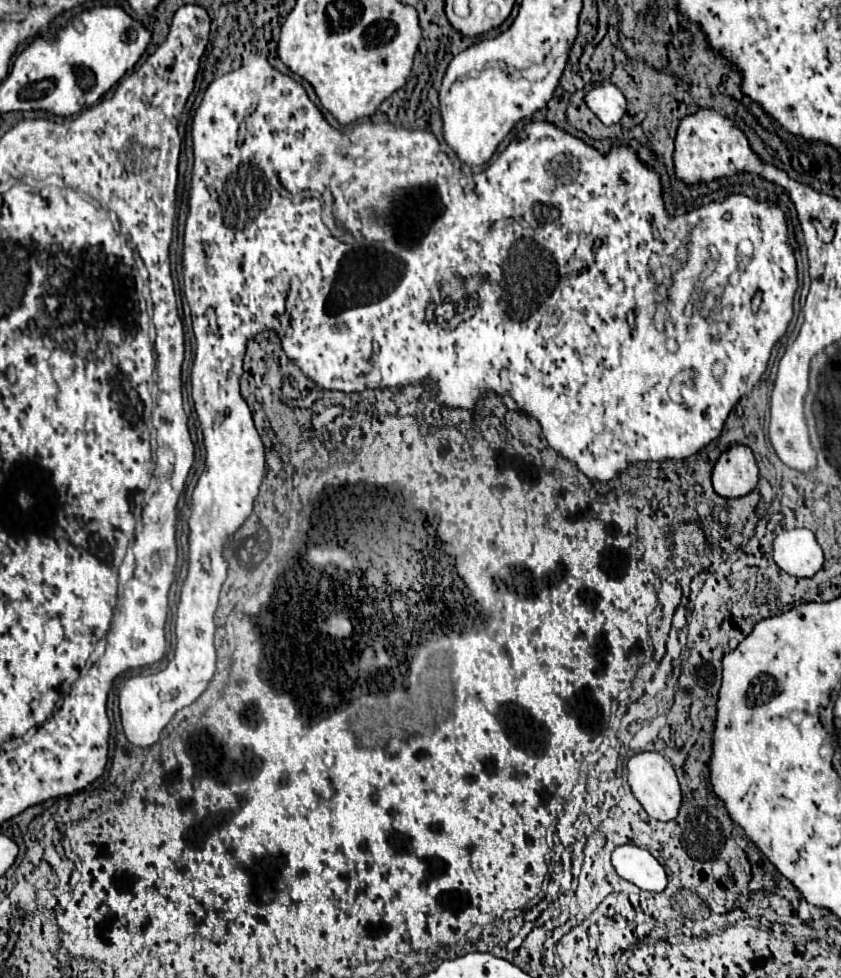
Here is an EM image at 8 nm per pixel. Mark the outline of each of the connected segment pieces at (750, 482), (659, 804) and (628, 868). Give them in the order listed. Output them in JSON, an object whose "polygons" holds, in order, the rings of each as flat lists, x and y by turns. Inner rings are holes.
{"polygons":[[[734,444,720,454,712,470,712,484,720,496,740,498,758,484,758,466,754,454,744,444]],[[660,752,634,754,628,760,628,782,630,782,632,794,642,804,642,808,646,810,648,816,662,820,662,822,676,818,676,814,682,806,682,792,680,792,680,784,678,784,672,764]],[[634,844,618,846,612,854,616,872,646,892,662,892,668,886,668,876,662,864,646,850]]]}

